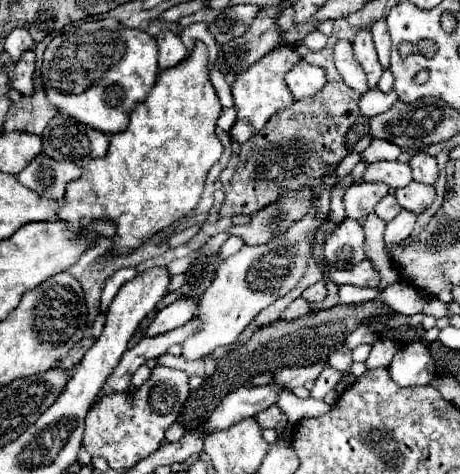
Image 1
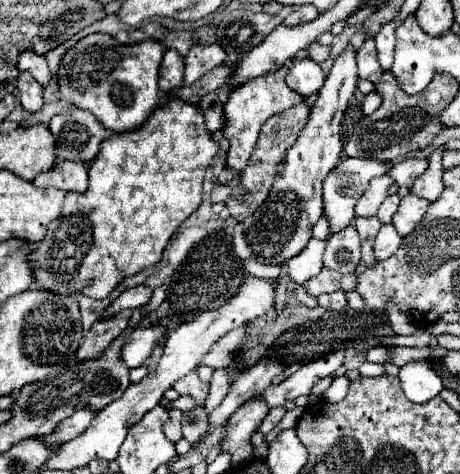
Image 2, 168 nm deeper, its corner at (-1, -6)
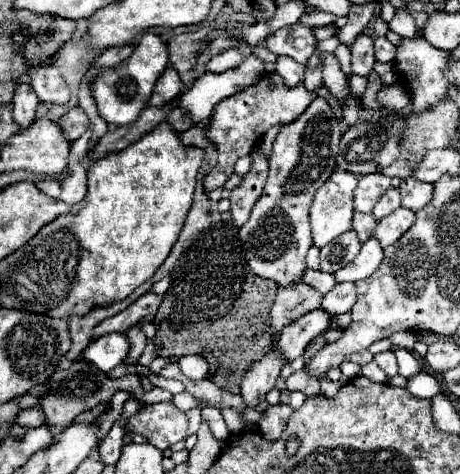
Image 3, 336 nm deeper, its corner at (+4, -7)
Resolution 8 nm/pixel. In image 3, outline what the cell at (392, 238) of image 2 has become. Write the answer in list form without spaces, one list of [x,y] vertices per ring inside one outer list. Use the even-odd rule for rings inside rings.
[[[370,237],[362,245],[358,257],[352,263],[348,263],[346,267],[336,271],[336,275],[334,275],[336,281],[358,281],[358,279],[370,277],[378,269],[380,261],[382,261],[382,255],[384,255],[384,249],[380,247],[378,239]]]

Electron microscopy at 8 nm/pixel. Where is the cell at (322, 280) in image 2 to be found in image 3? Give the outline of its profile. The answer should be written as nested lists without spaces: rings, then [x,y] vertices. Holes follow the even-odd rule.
[[[302,281],[296,283],[294,287],[278,287],[276,301],[270,311],[270,317],[272,317],[270,333],[278,335],[282,327],[296,321],[300,315],[306,315],[308,311],[318,309],[320,301],[322,301],[322,293]]]

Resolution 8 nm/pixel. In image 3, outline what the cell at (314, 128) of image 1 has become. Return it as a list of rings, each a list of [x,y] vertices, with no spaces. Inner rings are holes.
[[[262,145],[254,147],[250,157],[252,157],[252,169],[246,175],[242,175],[240,185],[234,187],[230,193],[230,213],[236,227],[242,227],[246,223],[254,203],[262,195],[268,177],[268,159],[264,155]]]

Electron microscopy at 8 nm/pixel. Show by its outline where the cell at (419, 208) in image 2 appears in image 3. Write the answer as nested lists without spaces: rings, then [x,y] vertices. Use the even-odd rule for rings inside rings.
[[[400,207],[398,211],[392,211],[390,215],[386,215],[384,219],[378,221],[374,237],[380,241],[382,247],[388,247],[398,237],[402,237],[402,233],[406,233],[410,229],[410,225],[414,223],[414,219],[416,219],[414,211],[410,211],[406,207]]]

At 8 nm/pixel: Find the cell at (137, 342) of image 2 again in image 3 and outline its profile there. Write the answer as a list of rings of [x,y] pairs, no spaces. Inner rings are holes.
[[[110,333],[110,335],[104,335],[104,337],[92,341],[86,347],[82,359],[90,361],[100,371],[108,373],[110,369],[124,363],[128,353],[130,353],[130,341],[126,339],[126,335],[124,333]]]

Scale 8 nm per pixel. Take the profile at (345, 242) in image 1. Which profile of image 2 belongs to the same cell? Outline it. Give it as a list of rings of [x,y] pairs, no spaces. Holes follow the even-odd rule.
[[[353,226],[347,230],[341,230],[339,234],[333,234],[327,240],[325,254],[323,254],[323,266],[341,274],[355,272],[361,262],[361,246],[359,246],[359,234]]]

